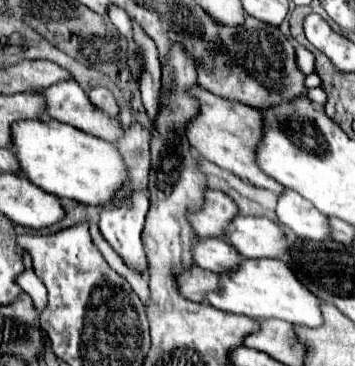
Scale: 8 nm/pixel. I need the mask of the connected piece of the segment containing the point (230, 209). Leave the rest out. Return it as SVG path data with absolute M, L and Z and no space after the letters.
M205 191L205 203L201 211L191 213L189 223L199 237L223 237L223 225L237 215L235 201L223 191Z

